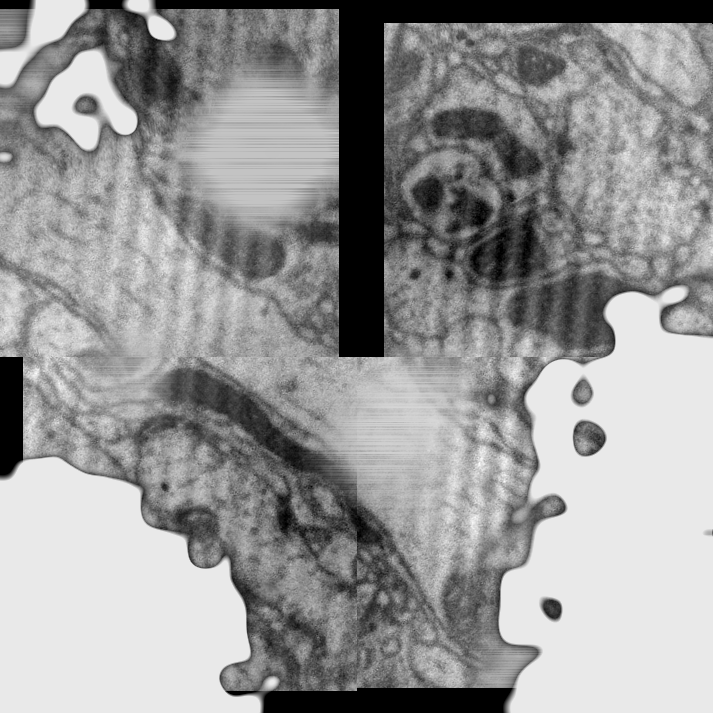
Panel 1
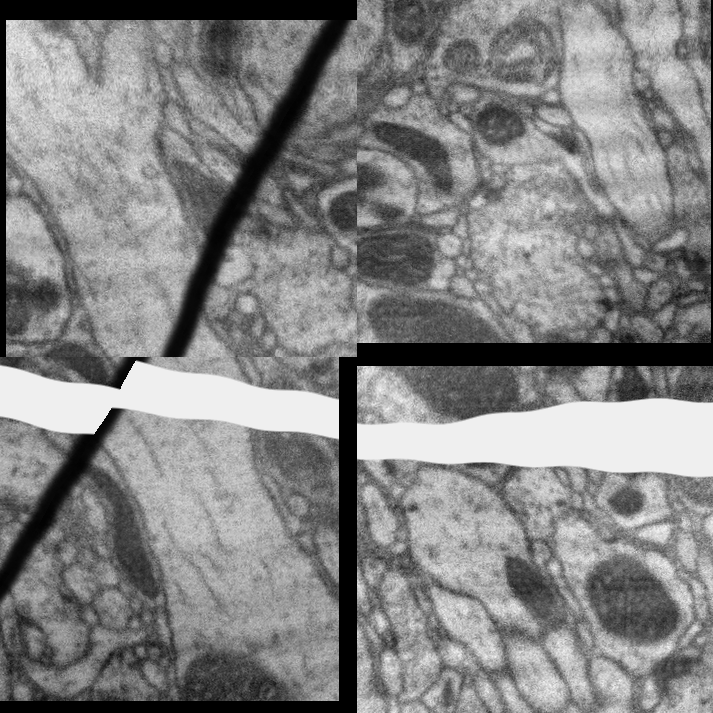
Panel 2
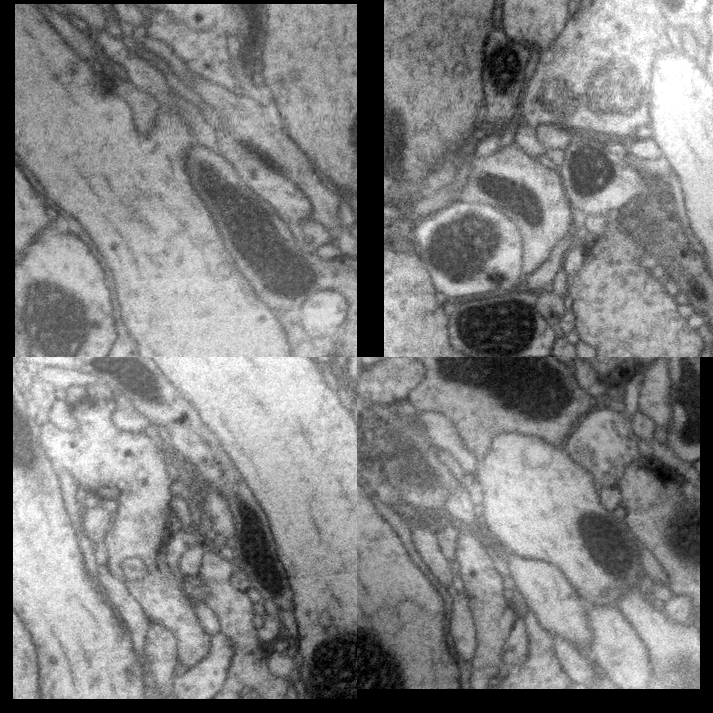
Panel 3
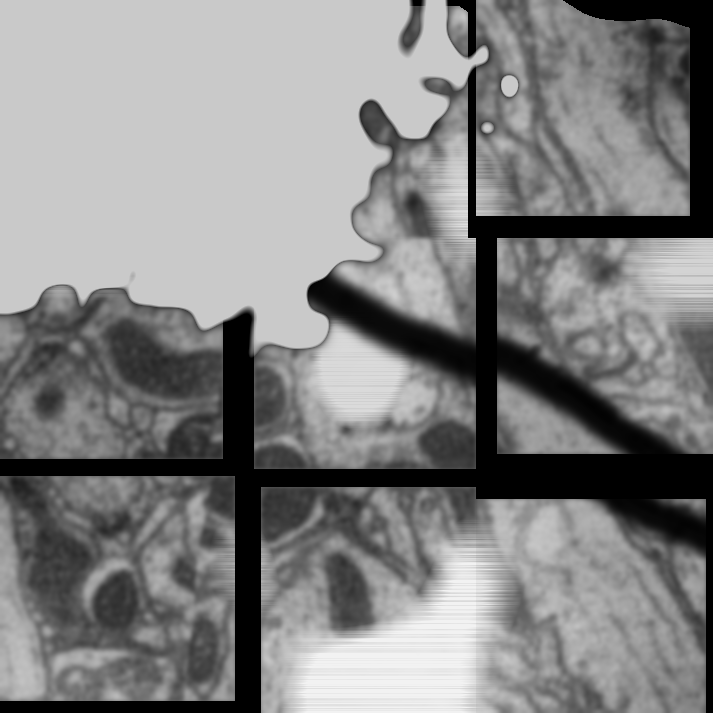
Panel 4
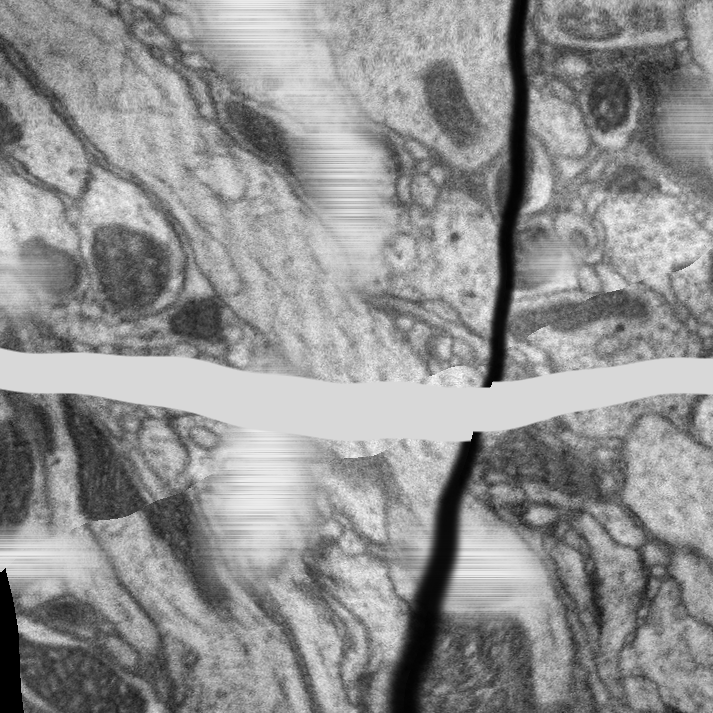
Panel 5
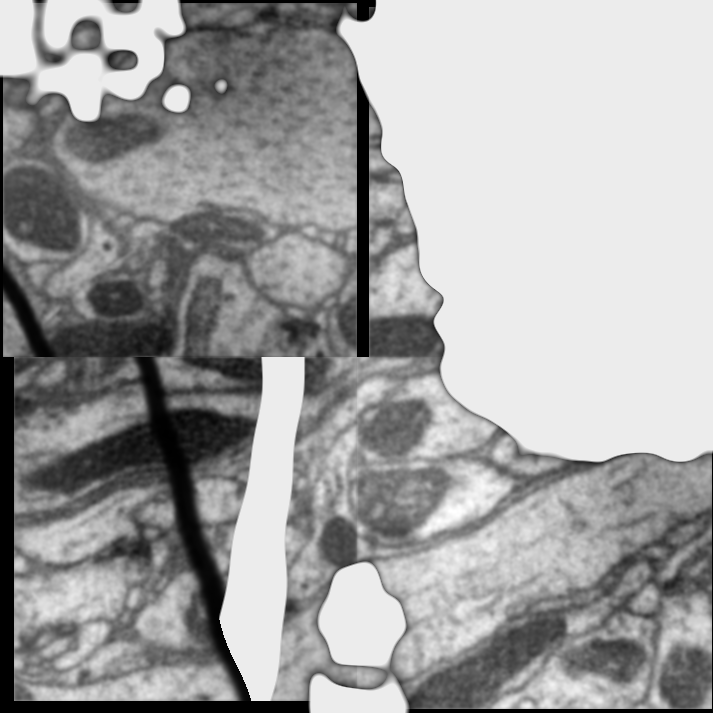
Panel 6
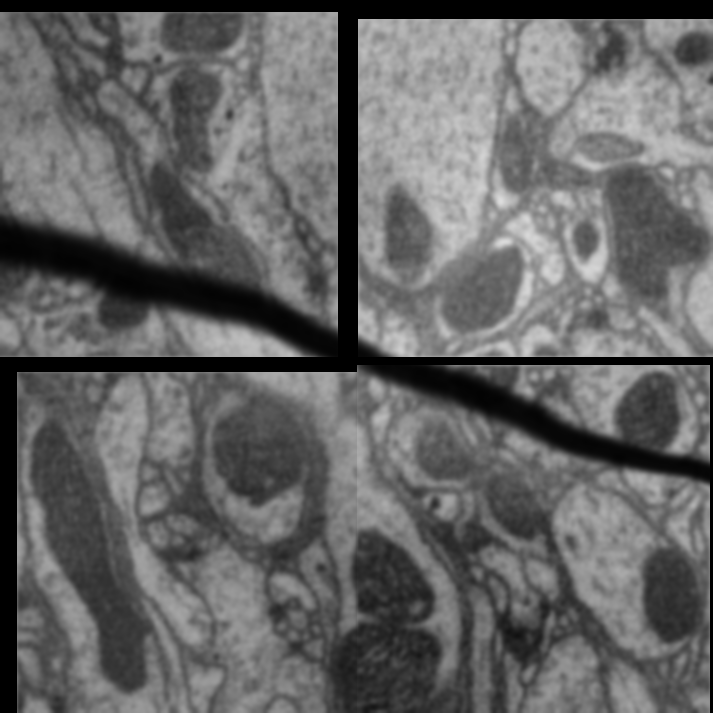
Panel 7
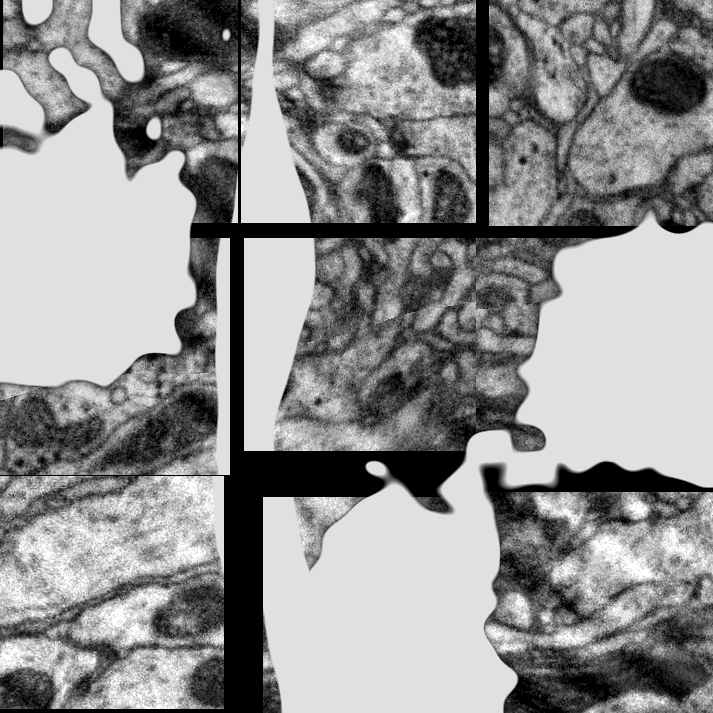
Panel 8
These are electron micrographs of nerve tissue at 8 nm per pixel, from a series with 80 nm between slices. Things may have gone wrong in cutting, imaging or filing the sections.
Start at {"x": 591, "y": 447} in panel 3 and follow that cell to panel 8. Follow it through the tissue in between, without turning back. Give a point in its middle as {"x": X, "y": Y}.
{"x": 560, "y": 89}

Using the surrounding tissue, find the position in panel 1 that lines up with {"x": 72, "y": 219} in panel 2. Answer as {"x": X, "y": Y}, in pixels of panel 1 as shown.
{"x": 91, "y": 292}

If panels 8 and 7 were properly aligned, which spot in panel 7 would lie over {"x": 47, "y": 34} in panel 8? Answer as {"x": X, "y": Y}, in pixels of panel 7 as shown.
{"x": 610, "y": 79}

